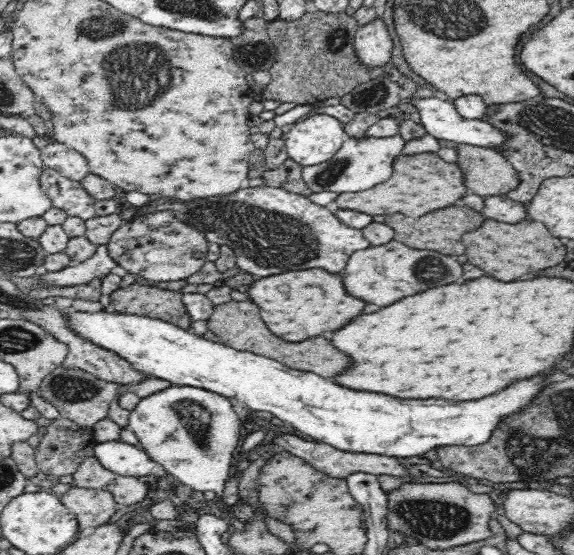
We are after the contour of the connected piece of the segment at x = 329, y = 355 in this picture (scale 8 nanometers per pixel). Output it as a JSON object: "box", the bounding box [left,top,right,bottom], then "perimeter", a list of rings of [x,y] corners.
{"box":[207,300,350,378],"perimeter":[[[251,300],[245,302],[230,301],[222,304],[222,308],[215,308],[212,316],[207,320],[209,330],[220,337],[219,342],[240,351],[250,351],[258,355],[267,356],[272,360],[296,370],[313,372],[324,378],[335,378],[350,366],[348,356],[340,352],[332,342],[326,338],[312,338],[304,342],[291,343],[272,334],[260,315],[257,304]]]}

